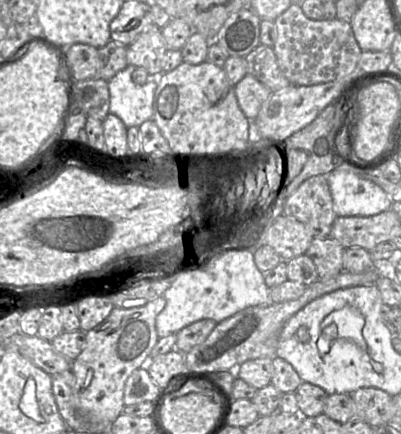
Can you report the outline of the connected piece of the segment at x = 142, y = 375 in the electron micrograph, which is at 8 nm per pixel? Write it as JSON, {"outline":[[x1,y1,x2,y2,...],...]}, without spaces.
{"outline":[[146,366,134,370,128,377,124,387,123,402,125,406,134,405,145,401,153,402,162,387,152,380]]}

